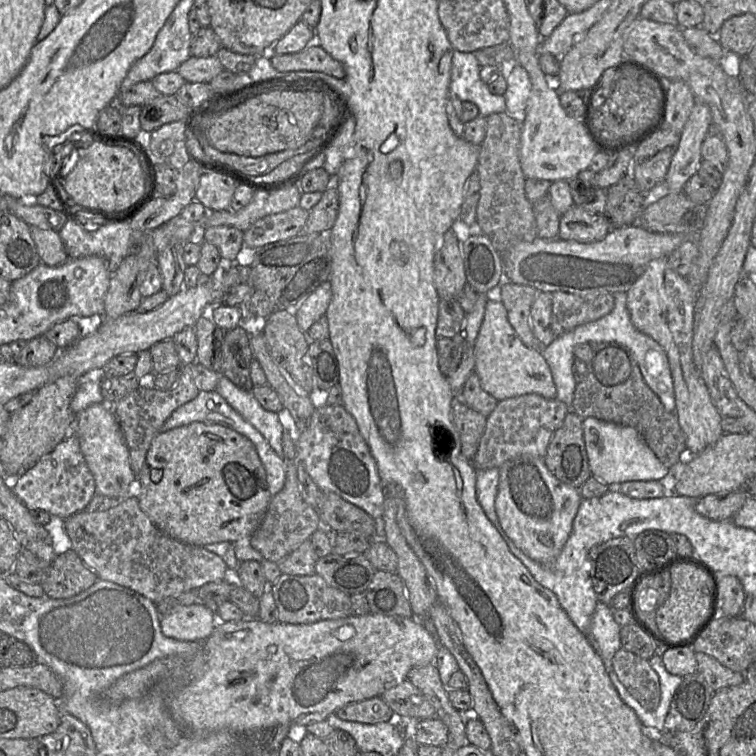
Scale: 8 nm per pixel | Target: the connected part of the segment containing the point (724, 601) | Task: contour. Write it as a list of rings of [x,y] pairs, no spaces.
[[[732,575],[720,576],[714,593],[714,619],[740,616],[746,595],[740,580]]]

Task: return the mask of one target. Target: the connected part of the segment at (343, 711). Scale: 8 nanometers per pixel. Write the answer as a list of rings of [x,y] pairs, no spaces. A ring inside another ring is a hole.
[[[381,696],[349,703],[338,709],[335,715],[342,720],[366,724],[393,722],[396,719],[394,712],[389,708]]]

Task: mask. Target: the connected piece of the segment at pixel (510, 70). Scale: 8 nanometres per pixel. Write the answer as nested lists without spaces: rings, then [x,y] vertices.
[[[517,60],[503,62],[499,66],[507,82],[507,90],[503,95],[506,101],[506,113],[515,120],[523,122],[531,92],[529,75]]]

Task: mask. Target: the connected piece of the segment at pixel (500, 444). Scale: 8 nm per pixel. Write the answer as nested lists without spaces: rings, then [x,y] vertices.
[[[524,394],[498,401],[487,417],[473,466],[476,470],[499,468],[507,460],[524,454],[543,459],[554,432],[562,425],[569,410],[570,407],[557,398],[548,399],[538,394]]]

